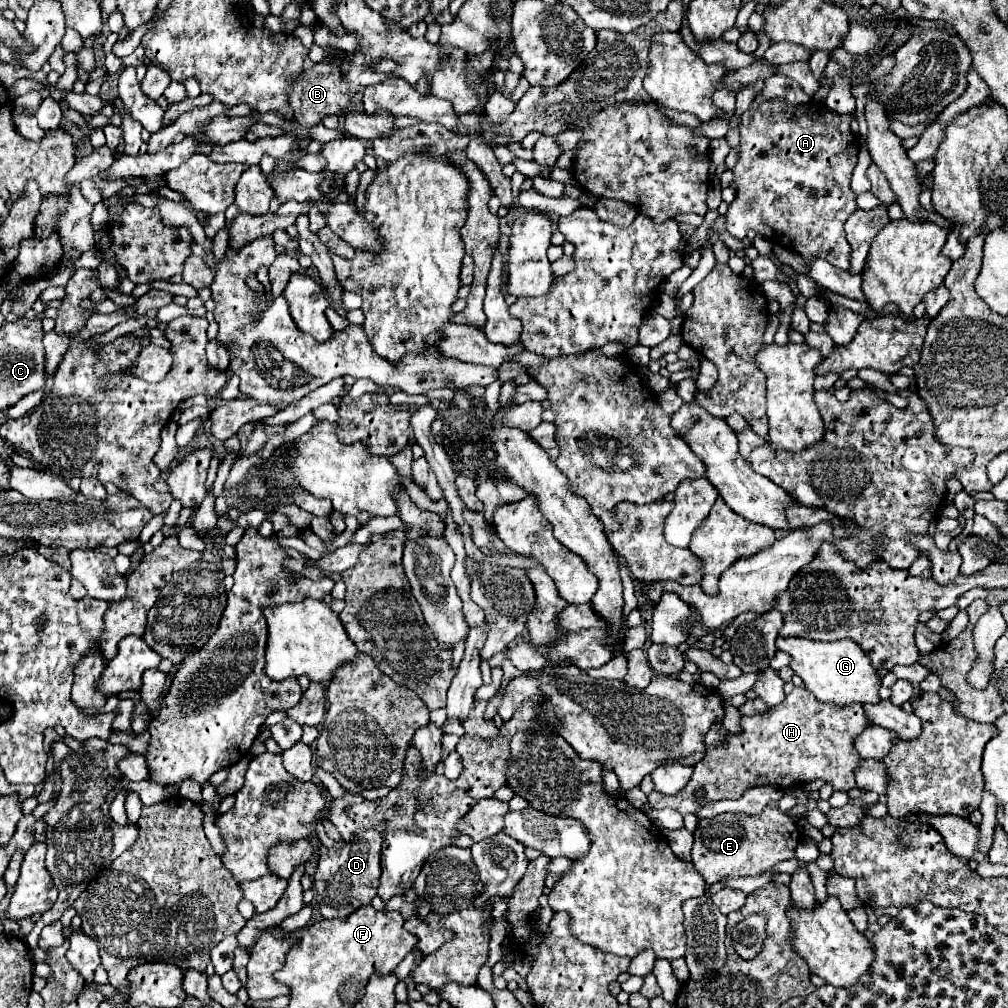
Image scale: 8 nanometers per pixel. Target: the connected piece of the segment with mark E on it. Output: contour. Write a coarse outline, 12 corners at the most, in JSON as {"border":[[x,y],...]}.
{"border":[[778,808],[720,814],[694,830],[706,886],[794,858],[796,822]]}

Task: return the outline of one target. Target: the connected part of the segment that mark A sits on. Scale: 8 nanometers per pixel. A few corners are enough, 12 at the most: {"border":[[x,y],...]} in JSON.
{"border":[[752,104],[726,228],[848,270],[858,138]]}

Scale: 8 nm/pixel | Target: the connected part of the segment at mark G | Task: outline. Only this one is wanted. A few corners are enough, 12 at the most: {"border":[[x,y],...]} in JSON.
{"border":[[778,638],[826,704],[880,702],[880,676],[852,640]]}

